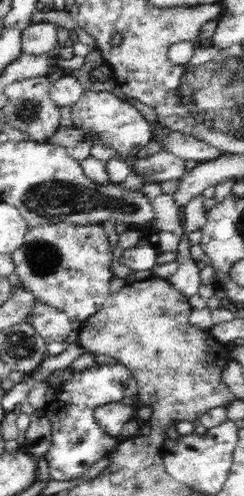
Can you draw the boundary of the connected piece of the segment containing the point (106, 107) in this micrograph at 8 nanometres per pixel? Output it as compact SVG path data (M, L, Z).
M85 91L71 108L73 126L80 132L95 135L94 143L102 143L115 149L122 159L127 155L136 156L139 149L152 138L152 127L136 106L133 106L127 99L118 98L112 92Z

